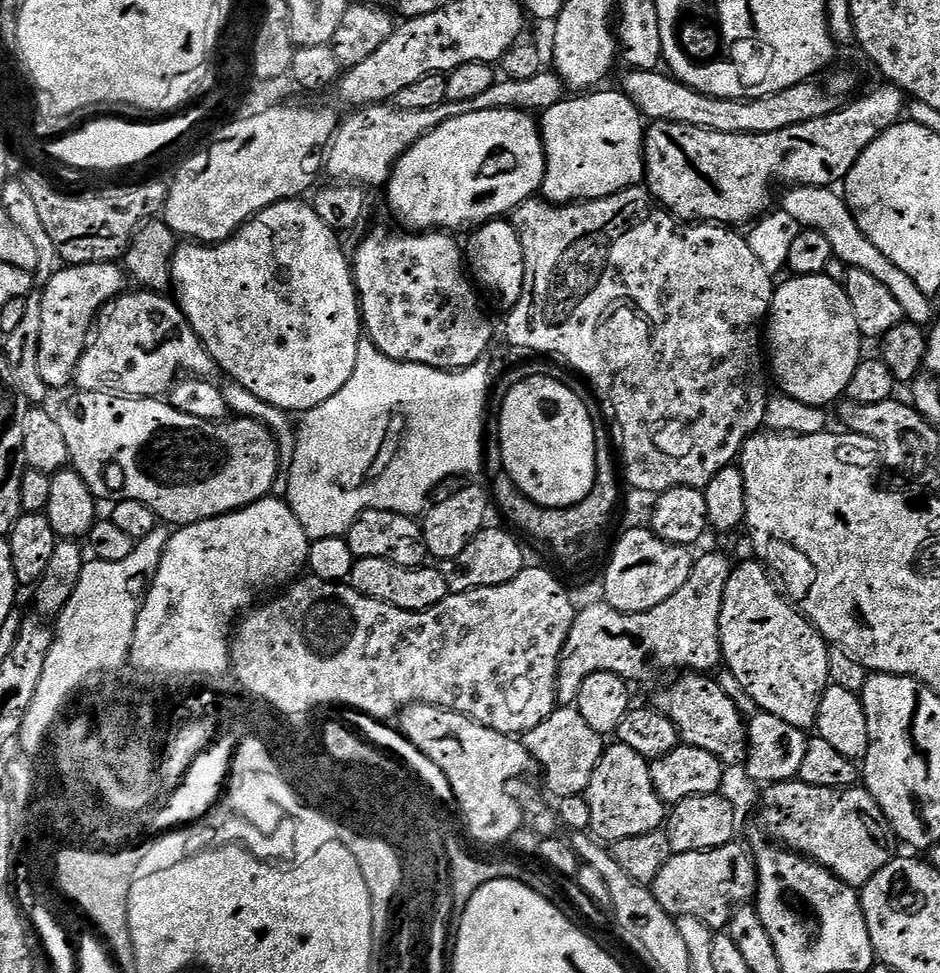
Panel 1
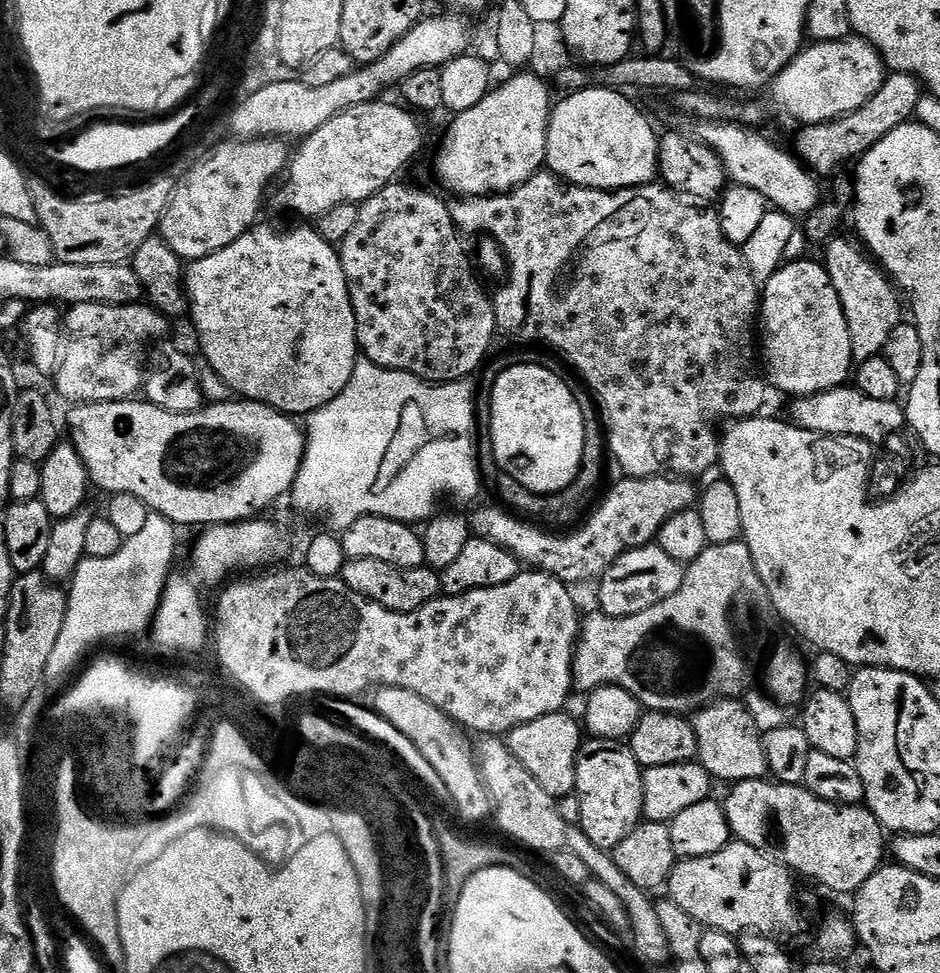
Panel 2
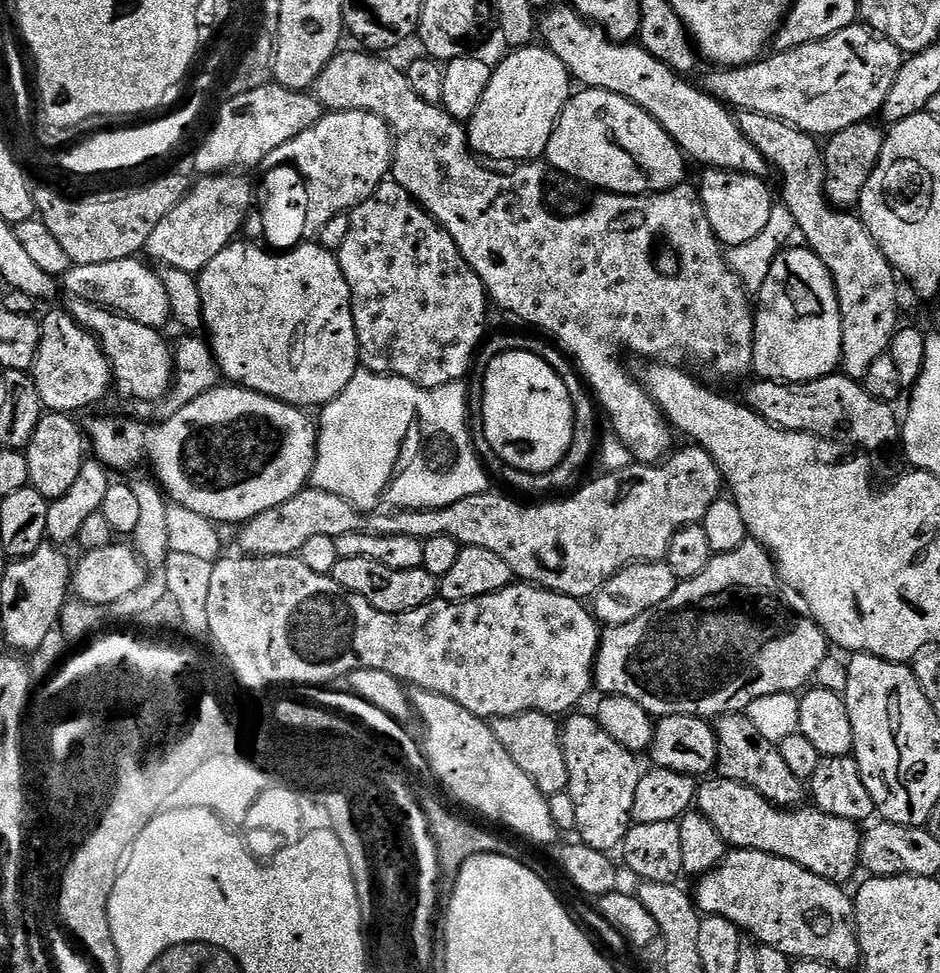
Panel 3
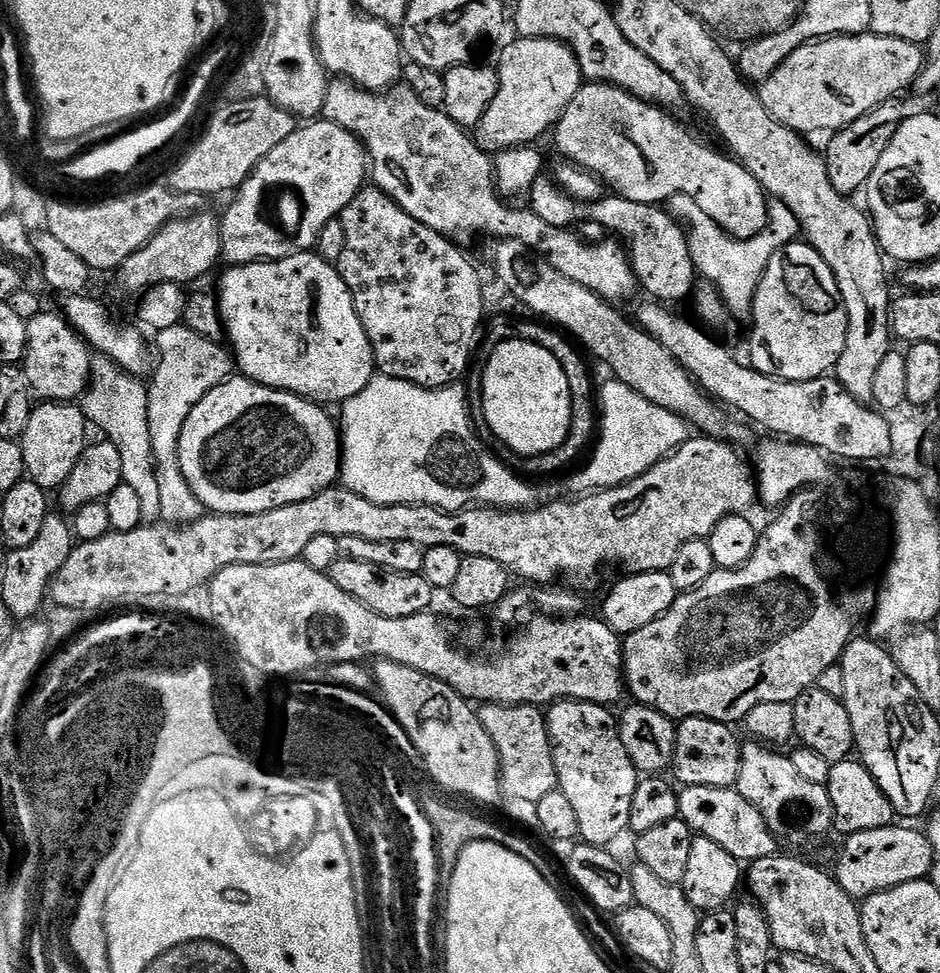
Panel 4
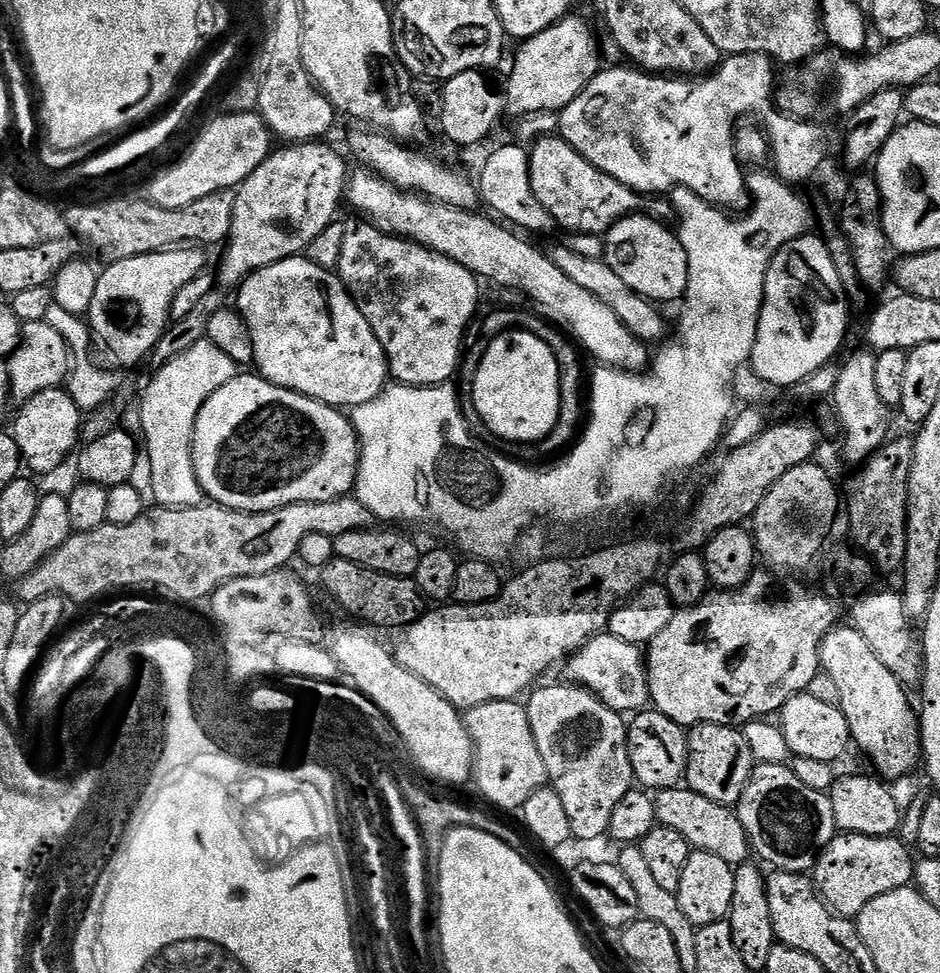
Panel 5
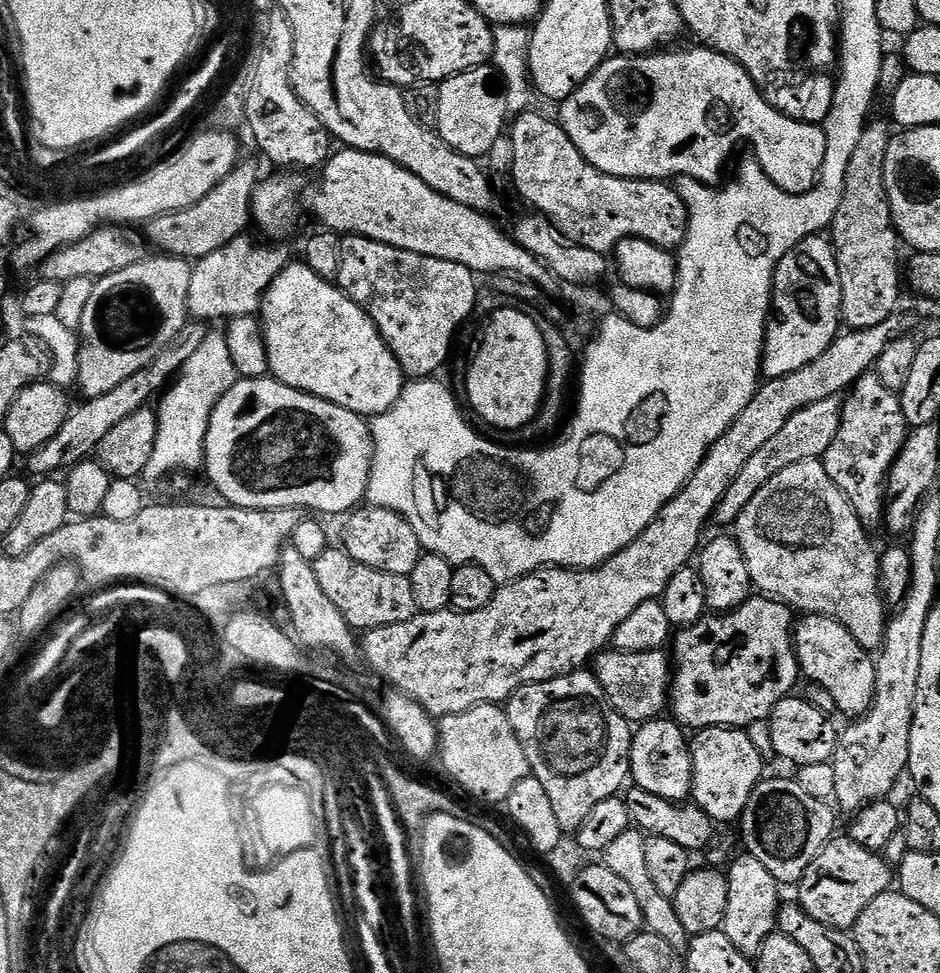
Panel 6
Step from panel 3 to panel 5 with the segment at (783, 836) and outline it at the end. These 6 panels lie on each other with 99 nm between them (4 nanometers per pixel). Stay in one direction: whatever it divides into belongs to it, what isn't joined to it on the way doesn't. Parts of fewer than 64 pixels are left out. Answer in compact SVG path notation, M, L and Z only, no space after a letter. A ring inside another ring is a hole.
M687 786L661 788L655 793L656 822L661 828L676 830L686 838L689 846L698 852L718 854L727 864L743 864L749 859L748 838L737 813L727 804L710 802L702 794L693 792Z

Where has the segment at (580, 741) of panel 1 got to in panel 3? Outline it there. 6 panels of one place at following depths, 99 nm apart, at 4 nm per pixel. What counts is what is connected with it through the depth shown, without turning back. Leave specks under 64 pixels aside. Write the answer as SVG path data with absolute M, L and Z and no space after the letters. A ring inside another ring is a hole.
M523 712L495 721L492 729L498 742L506 746L506 754L514 758L519 769L536 783L544 796L556 796L567 789L568 771L562 743L562 728L557 717L547 716L541 712Z

